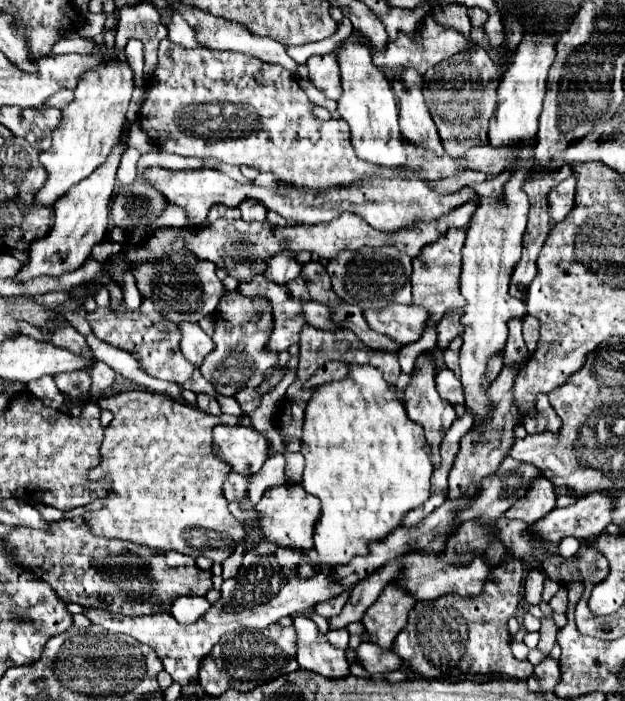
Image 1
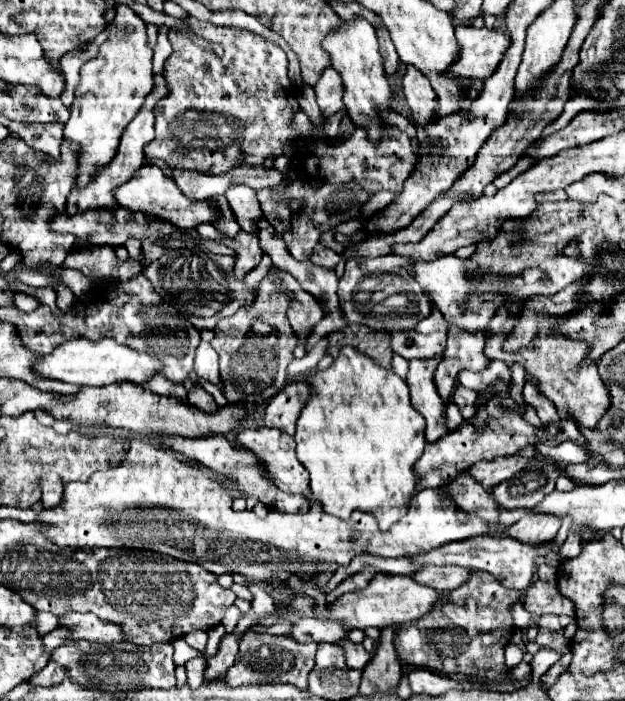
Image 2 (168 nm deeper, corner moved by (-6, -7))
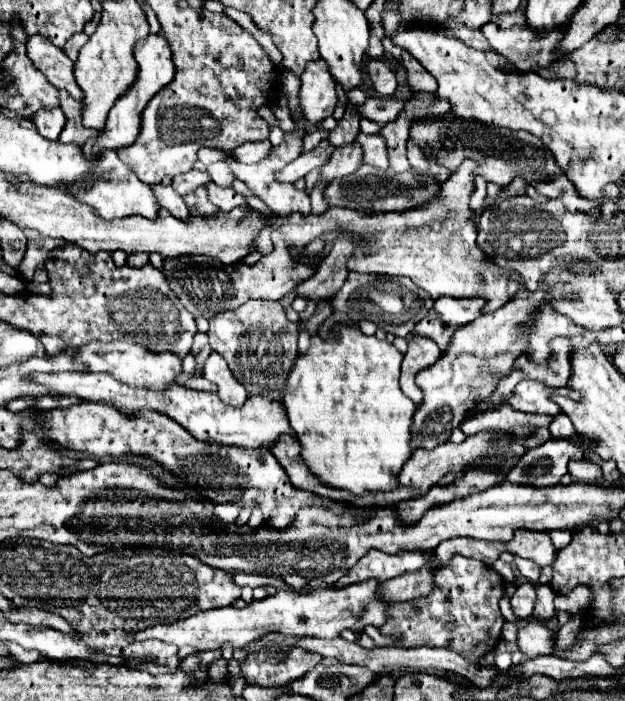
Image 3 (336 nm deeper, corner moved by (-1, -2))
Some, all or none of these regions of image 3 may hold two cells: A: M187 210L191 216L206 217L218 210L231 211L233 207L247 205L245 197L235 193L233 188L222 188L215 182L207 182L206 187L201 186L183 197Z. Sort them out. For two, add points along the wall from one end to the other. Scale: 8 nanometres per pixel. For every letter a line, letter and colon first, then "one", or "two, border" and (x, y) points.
A: two, border (206, 187), (208, 199), (218, 209)

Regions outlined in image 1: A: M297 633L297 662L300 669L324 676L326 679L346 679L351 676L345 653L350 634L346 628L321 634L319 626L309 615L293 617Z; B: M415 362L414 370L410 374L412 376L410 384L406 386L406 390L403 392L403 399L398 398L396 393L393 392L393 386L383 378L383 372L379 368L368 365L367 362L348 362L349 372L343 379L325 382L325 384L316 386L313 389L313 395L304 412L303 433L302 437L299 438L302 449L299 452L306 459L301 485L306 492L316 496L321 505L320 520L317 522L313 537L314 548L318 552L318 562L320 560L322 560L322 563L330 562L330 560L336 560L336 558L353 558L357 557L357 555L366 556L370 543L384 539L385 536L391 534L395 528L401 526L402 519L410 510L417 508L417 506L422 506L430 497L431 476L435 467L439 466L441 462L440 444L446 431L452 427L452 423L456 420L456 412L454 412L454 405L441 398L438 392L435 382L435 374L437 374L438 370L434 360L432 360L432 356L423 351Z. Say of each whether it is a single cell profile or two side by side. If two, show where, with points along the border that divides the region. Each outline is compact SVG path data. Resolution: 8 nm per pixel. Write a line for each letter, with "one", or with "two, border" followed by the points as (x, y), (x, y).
A: two, border (326, 635), (333, 645), (344, 651)
B: two, border (403, 399), (407, 415), (422, 428), (422, 434), (429, 447), (428, 455), (435, 466)

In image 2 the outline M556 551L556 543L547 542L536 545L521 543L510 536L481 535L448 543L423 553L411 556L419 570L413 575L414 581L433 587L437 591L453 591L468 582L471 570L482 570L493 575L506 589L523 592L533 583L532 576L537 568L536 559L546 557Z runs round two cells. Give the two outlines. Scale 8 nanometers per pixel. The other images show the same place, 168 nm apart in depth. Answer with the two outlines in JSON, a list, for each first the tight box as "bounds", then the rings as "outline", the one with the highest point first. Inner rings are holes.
[{"bounds":[411,535,556,592],"outline":[[[481,535],[475,538],[464,539],[448,543],[423,553],[411,556],[416,566],[421,568],[428,564],[437,566],[468,567],[469,570],[482,570],[493,575],[506,589],[520,590],[523,592],[533,583],[532,576],[537,568],[536,559],[546,557],[556,551],[556,543],[547,542],[536,545],[521,543],[510,536],[499,537],[497,535]]]},{"bounds":[413,564,470,592],"outline":[[[428,564],[419,568],[413,579],[424,586],[433,587],[433,590],[448,592],[462,587],[470,576],[468,567]]]}]

